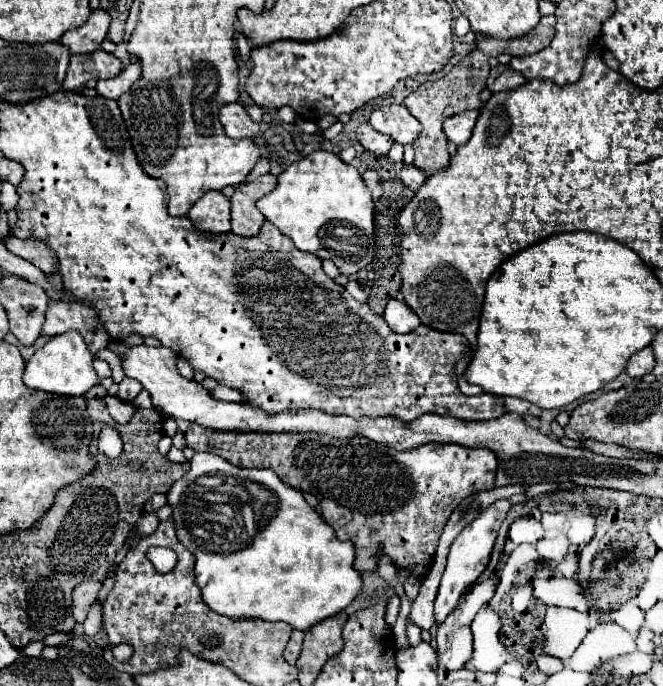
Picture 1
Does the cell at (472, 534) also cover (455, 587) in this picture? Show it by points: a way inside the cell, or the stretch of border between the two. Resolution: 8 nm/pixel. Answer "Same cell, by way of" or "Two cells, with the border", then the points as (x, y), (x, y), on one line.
Same cell, by way of (459, 562)

